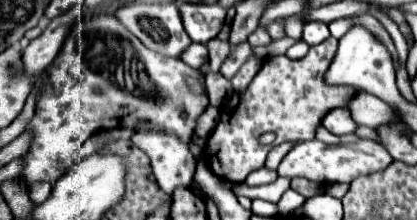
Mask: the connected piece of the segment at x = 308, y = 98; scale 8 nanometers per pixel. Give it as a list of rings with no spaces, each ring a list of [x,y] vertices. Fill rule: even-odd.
[[[329,37],[321,45],[309,49],[303,59],[287,59],[285,55],[269,57],[263,61],[259,73],[245,91],[233,91],[227,103],[221,107],[219,123],[207,139],[207,151],[217,151],[221,177],[229,183],[243,183],[245,177],[263,167],[271,147],[281,143],[303,143],[315,137],[315,129],[333,107],[343,107],[349,99],[351,87],[329,87],[323,83],[325,67],[329,67],[337,39]],[[273,131],[277,135],[273,145],[261,145],[257,139],[261,133]]]

